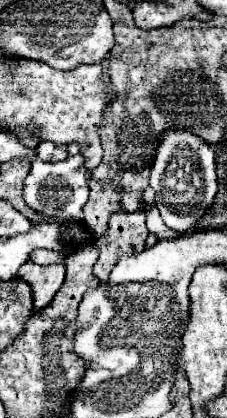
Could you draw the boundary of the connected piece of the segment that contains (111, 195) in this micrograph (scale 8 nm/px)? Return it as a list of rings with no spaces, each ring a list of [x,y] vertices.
[[[88,173],[88,187],[90,187],[90,199],[84,205],[84,223],[94,235],[102,235],[108,227],[108,219],[114,213],[122,211],[120,191],[108,183],[102,183],[94,179]]]

